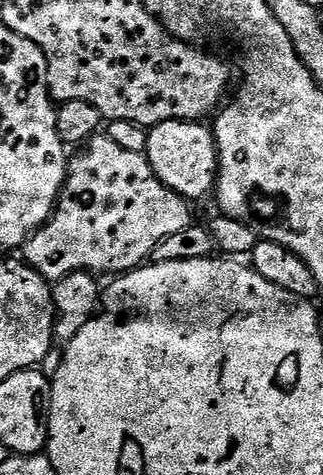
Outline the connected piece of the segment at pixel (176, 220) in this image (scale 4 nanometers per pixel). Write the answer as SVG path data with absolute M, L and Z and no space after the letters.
M107 135L92 137L78 153L81 154L79 154L78 157L74 156L72 160L70 160L69 176L65 178L65 187L57 202L57 207L53 211L53 216L50 217L44 227L32 234L23 246L23 260L25 264L30 265L39 275L43 275L46 281L56 283L63 280L65 277L71 276L73 273L91 273L94 275L113 273L109 275L124 275L146 264L146 262L152 258L155 247L159 247L159 243L163 243L163 239L171 239L171 235L176 235L178 231L183 231L183 227L187 227L191 224L191 217L189 217L190 202L186 200L186 198L180 197L173 189L168 189L168 187L158 179L155 175L155 171L149 165L149 158L146 157L144 153L123 151L123 147L119 147L119 143L115 143Z

